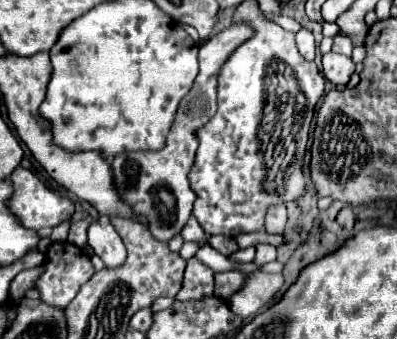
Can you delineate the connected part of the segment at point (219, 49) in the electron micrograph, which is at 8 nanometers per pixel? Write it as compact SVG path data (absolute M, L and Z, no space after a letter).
M235 22L229 28L213 34L203 46L199 46L199 74L191 92L179 104L175 122L171 132L167 134L167 146L159 152L135 152L135 154L119 154L111 162L111 172L115 180L115 192L119 198L137 214L147 220L147 228L151 236L163 244L181 234L187 220L193 214L195 192L189 184L189 170L193 166L199 138L197 130L205 126L205 122L217 112L217 76L221 66L229 60L229 56L239 48L241 42L249 40L255 34L255 28L249 22Z

